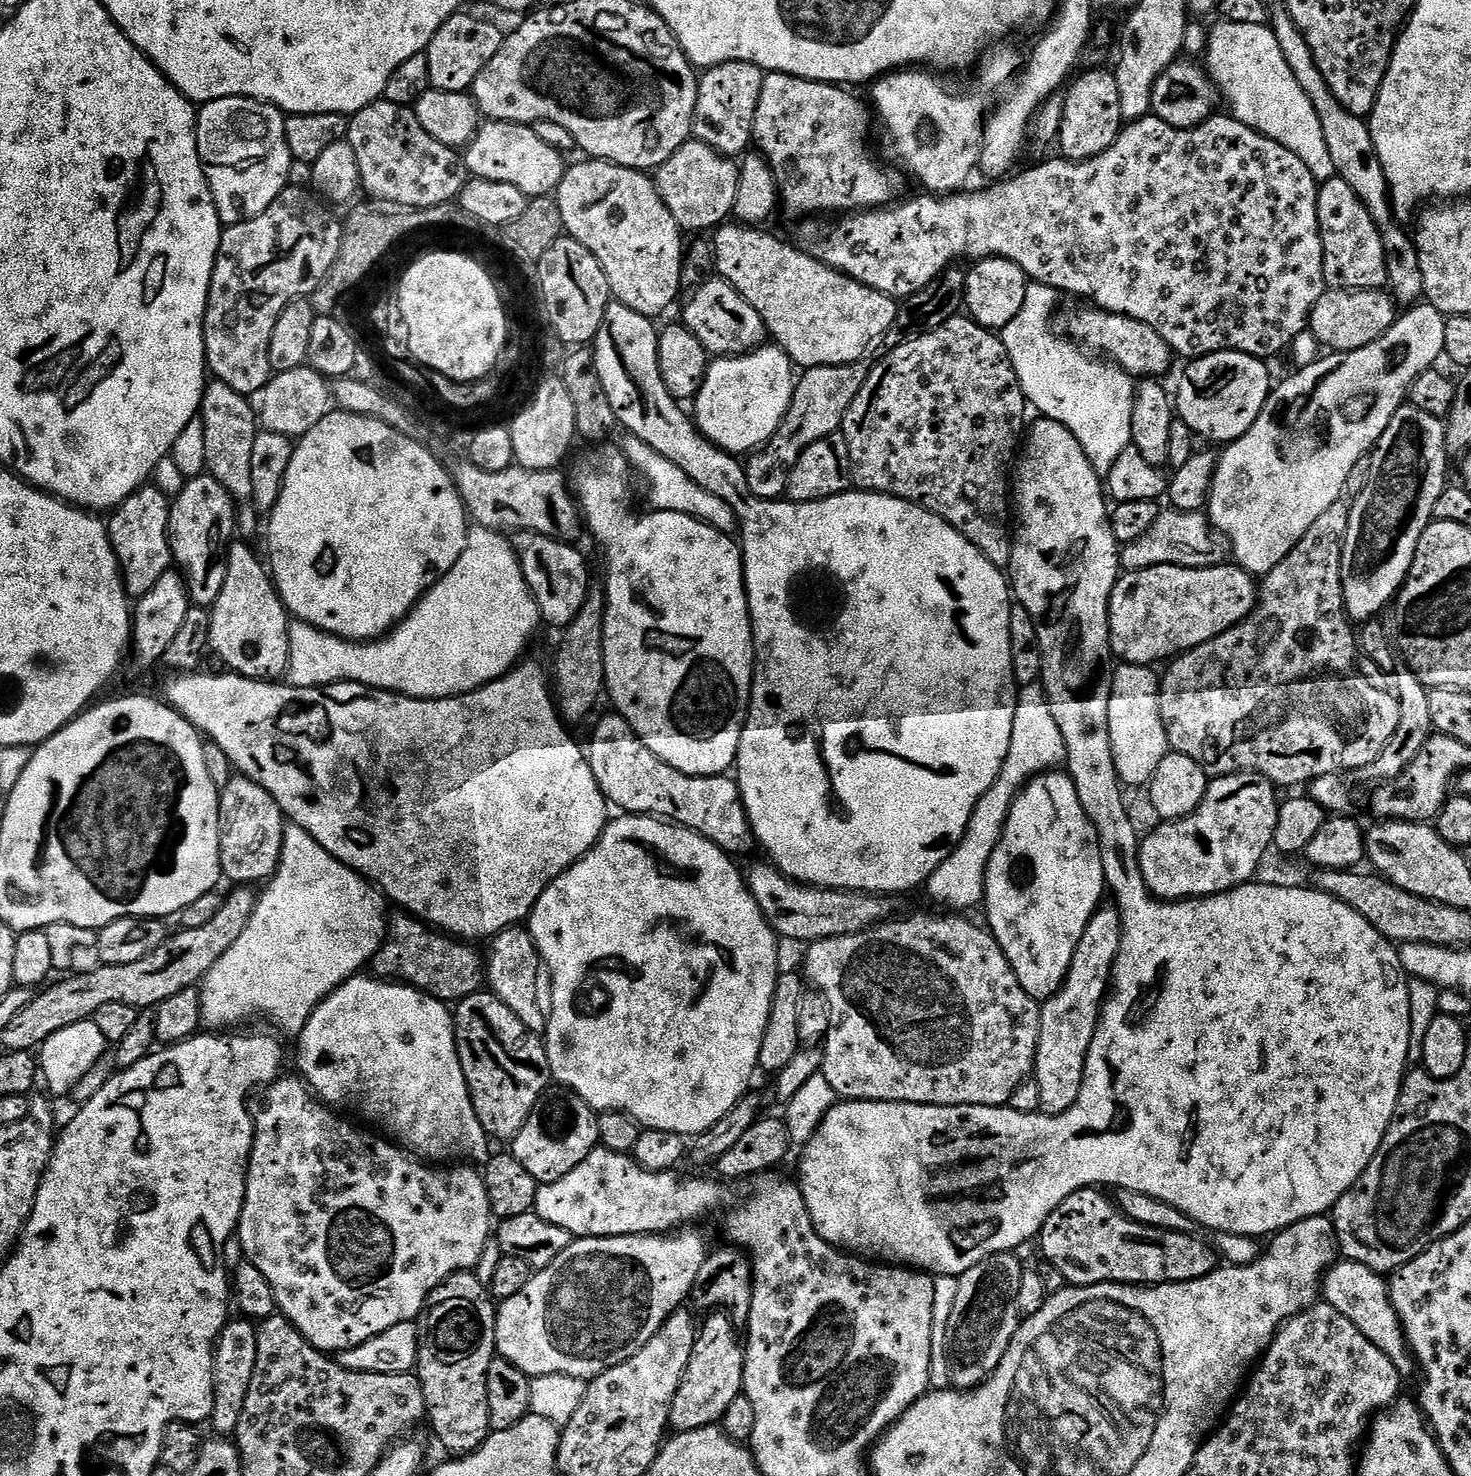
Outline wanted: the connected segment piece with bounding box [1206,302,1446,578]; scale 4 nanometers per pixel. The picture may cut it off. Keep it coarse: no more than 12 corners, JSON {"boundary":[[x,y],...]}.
{"boundary":[[1444,313],[1269,391],[1215,461],[1206,519],[1263,577],[1332,504]]}

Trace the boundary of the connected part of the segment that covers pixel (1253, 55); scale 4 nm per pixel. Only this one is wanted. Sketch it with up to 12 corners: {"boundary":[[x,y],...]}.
{"boundary":[[1267,23],[1207,33],[1232,119],[1337,175],[1318,114]]}

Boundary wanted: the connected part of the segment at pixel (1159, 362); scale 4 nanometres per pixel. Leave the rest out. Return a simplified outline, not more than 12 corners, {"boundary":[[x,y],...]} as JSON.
{"boundary":[[1095,306],[1063,331],[1133,378],[1160,378],[1173,350],[1150,326]]}

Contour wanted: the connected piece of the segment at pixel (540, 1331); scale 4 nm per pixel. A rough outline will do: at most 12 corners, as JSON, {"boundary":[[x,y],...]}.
{"boundary":[[696,1230],[573,1239],[496,1309],[530,1378],[585,1382],[691,1297]]}

